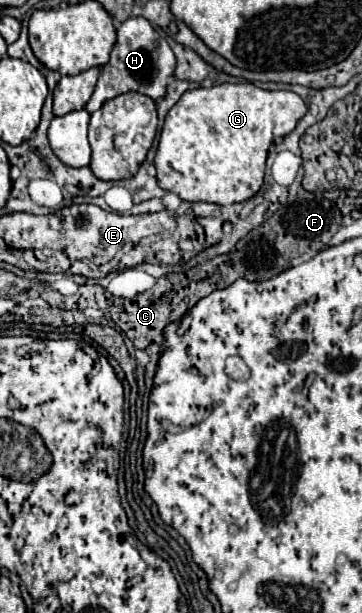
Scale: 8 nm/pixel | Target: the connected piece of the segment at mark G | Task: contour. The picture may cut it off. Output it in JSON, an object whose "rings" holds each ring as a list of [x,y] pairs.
{"rings":[[[223,83],[209,89],[197,87],[181,95],[177,105],[167,113],[159,147],[155,155],[157,181],[165,191],[177,193],[183,201],[205,201],[215,205],[233,205],[243,203],[257,195],[263,185],[265,159],[271,143],[277,137],[289,135],[297,121],[305,115],[305,101],[293,91],[265,91],[253,83]]]}

